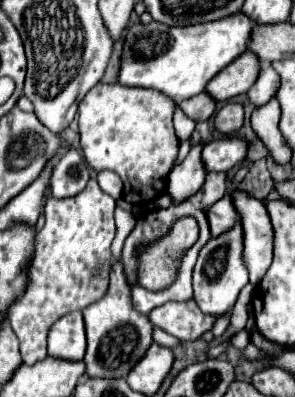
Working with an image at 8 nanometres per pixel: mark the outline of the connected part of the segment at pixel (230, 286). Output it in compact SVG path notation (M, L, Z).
M236 220L236 224L230 230L226 230L216 238L210 238L208 244L204 244L198 254L198 262L194 266L194 300L206 314L220 316L230 312L240 290L248 284L248 268L242 256L244 250L242 236L244 236L242 224L240 220Z

